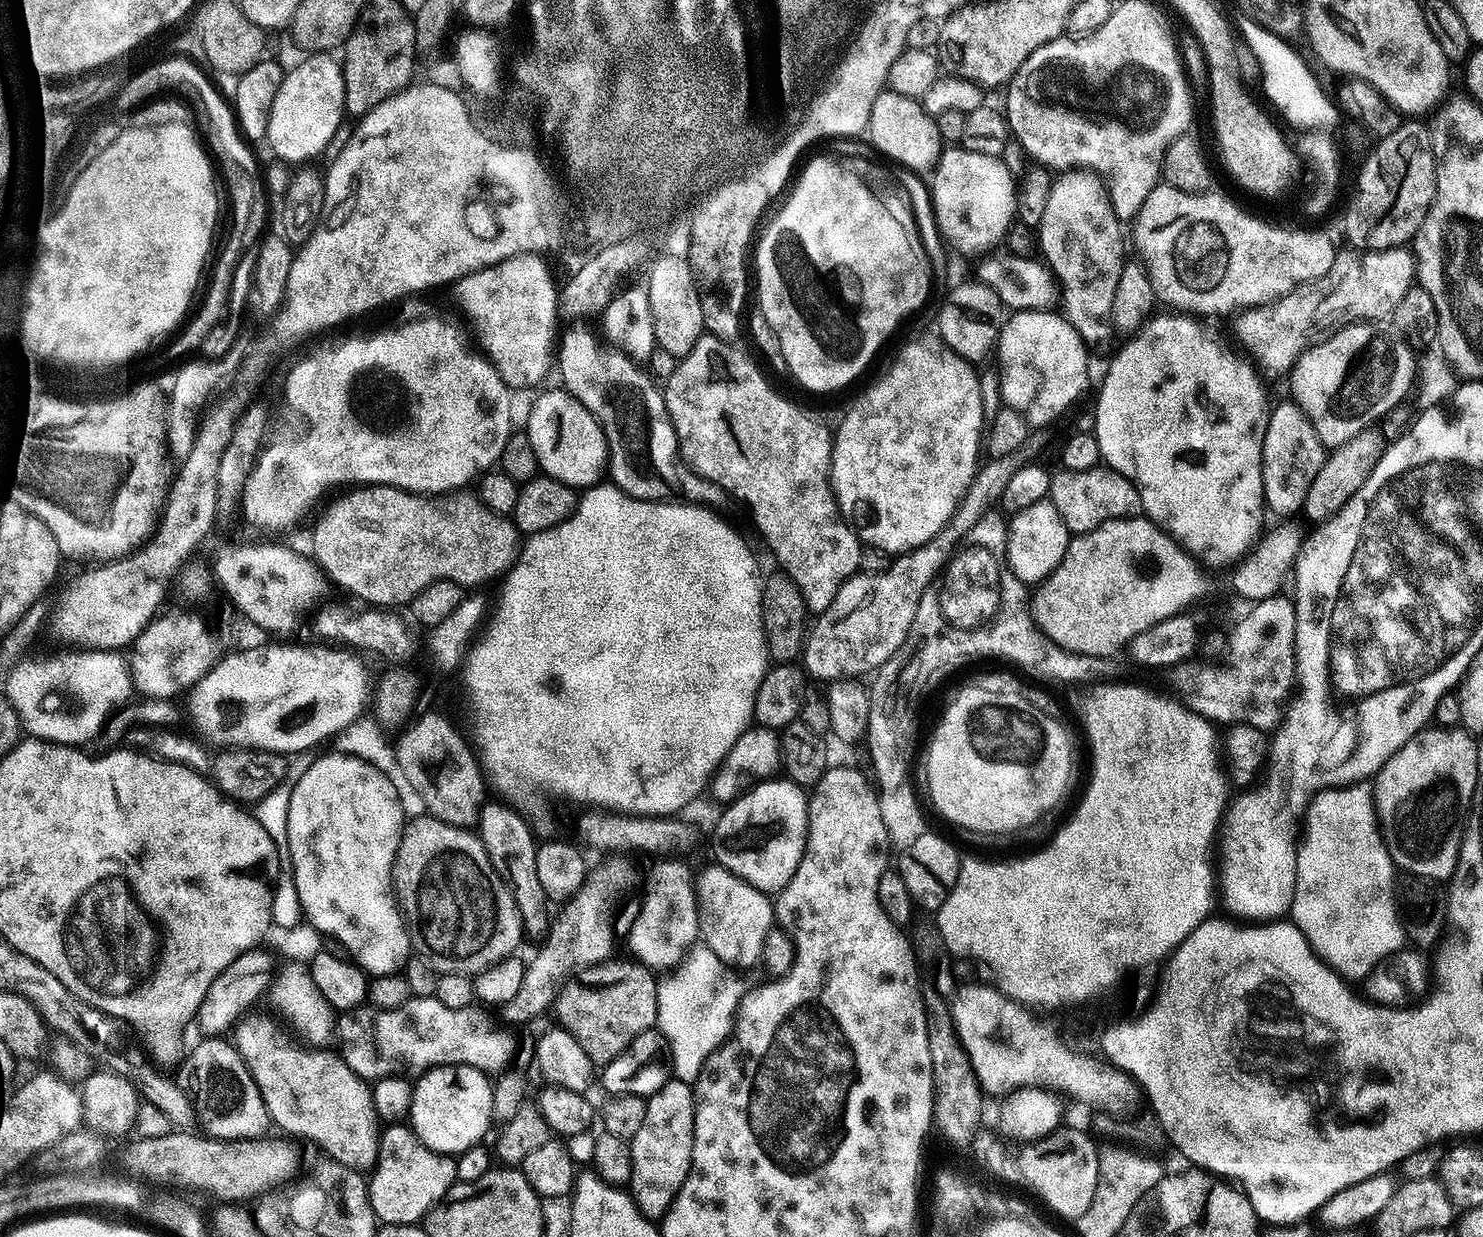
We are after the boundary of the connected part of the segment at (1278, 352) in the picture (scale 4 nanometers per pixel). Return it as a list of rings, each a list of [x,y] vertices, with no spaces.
[[[1407,247],[1387,248],[1384,252],[1370,252],[1367,250],[1337,251],[1334,262],[1322,278],[1311,284],[1300,284],[1290,290],[1274,304],[1263,304],[1260,308],[1245,308],[1236,320],[1236,336],[1240,344],[1249,352],[1247,355],[1261,369],[1265,368],[1272,376],[1291,373],[1300,354],[1307,348],[1313,348],[1318,342],[1337,332],[1339,328],[1347,328],[1350,324],[1361,322],[1380,322],[1380,319],[1391,317],[1394,306],[1414,286],[1414,256]]]

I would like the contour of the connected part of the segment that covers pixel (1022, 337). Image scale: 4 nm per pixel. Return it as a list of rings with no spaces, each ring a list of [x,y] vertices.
[[[1056,310],[1013,311],[1005,319],[994,349],[1000,359],[1000,398],[1033,429],[1044,430],[1088,388],[1088,352],[1084,339]]]

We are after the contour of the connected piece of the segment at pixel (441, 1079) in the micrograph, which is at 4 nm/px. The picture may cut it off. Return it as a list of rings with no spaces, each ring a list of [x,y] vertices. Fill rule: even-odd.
[[[447,1064],[430,1068],[415,1081],[410,1127],[430,1150],[459,1154],[485,1139],[488,1127],[493,1127],[493,1081],[474,1066]]]

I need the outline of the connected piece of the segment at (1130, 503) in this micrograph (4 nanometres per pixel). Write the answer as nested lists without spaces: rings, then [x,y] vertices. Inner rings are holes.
[[[1097,466],[1090,470],[1070,472],[1060,470],[1052,476],[1047,499],[1052,501],[1054,510],[1062,516],[1062,522],[1069,533],[1089,532],[1102,522],[1131,518],[1141,511],[1138,490],[1122,474],[1113,472],[1107,466]]]

